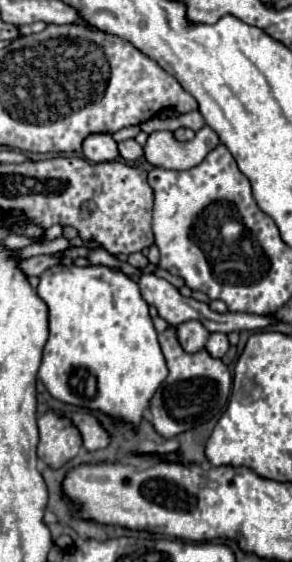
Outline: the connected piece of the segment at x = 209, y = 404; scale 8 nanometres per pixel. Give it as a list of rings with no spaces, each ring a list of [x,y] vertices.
[[[168,326],[164,332],[160,332],[158,340],[170,372],[150,402],[150,414],[152,414],[150,420],[160,436],[174,438],[190,428],[208,422],[210,418],[226,410],[228,394],[232,388],[232,374],[222,360],[212,358],[204,348],[194,354],[184,352],[178,342],[174,326]]]

